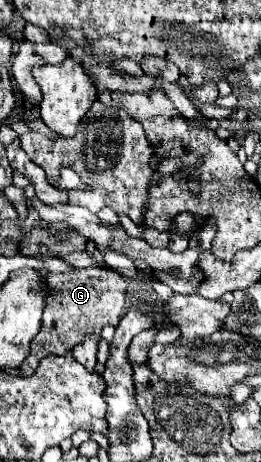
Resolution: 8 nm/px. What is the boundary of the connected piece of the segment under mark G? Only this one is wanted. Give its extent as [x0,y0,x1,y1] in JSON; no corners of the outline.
[31,267,126,361]

